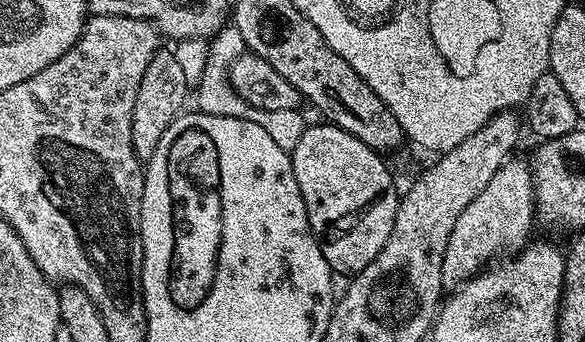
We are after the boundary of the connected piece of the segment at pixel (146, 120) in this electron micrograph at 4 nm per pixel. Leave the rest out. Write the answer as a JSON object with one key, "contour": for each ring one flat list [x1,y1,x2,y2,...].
{"contour":[[168,48,158,50,142,76,142,84,138,88,138,96,134,100,132,147,138,159,147,160,154,156,158,143,166,133,166,128,170,128,172,121,179,118,185,109,184,101,187,98,189,101,190,85,185,73,182,72,181,65,175,59,173,51]]}

